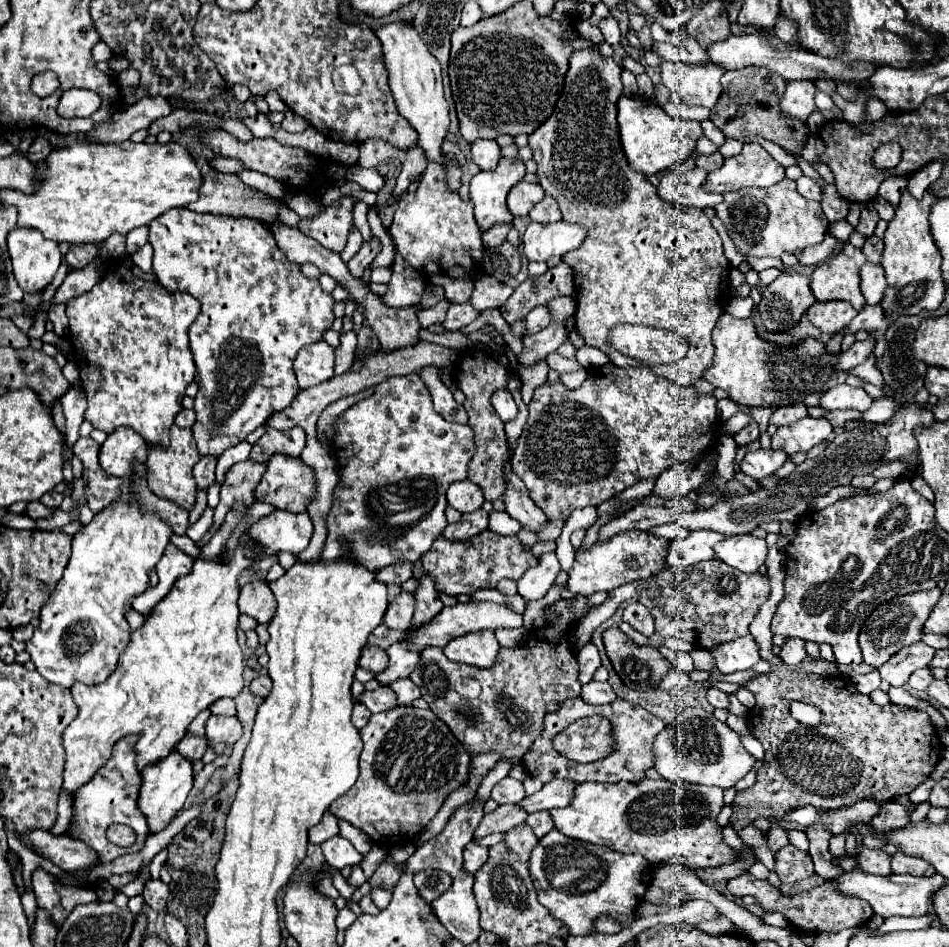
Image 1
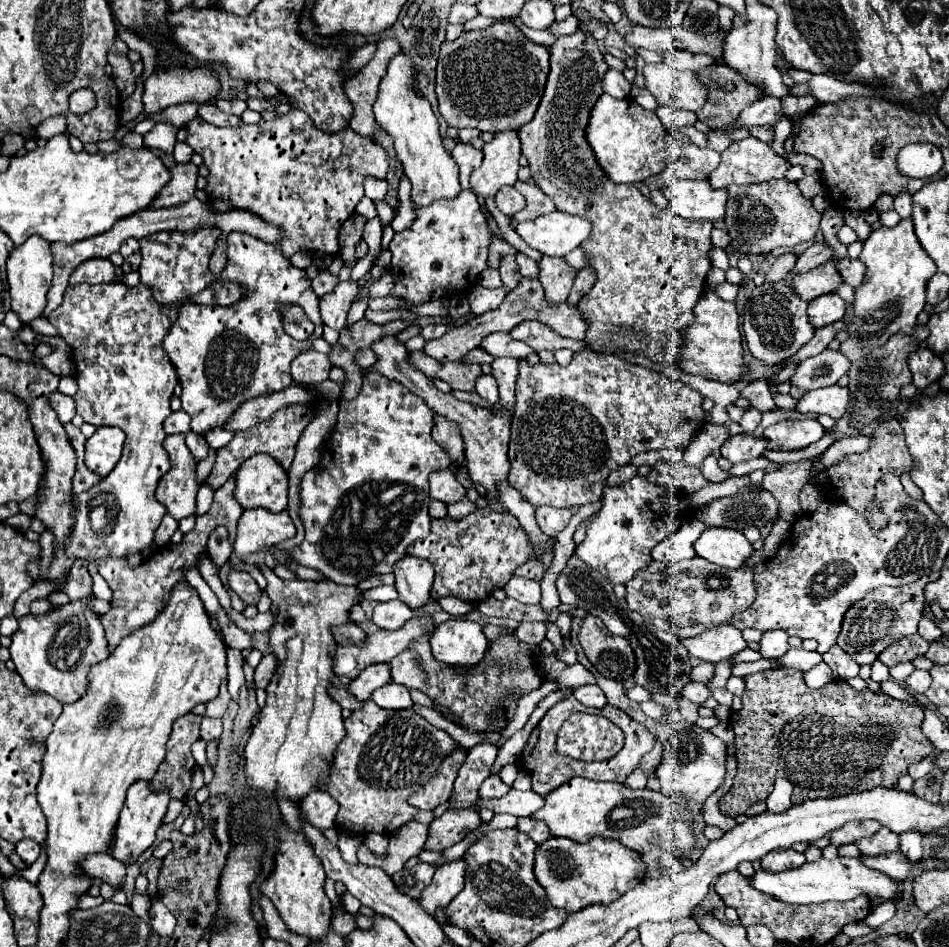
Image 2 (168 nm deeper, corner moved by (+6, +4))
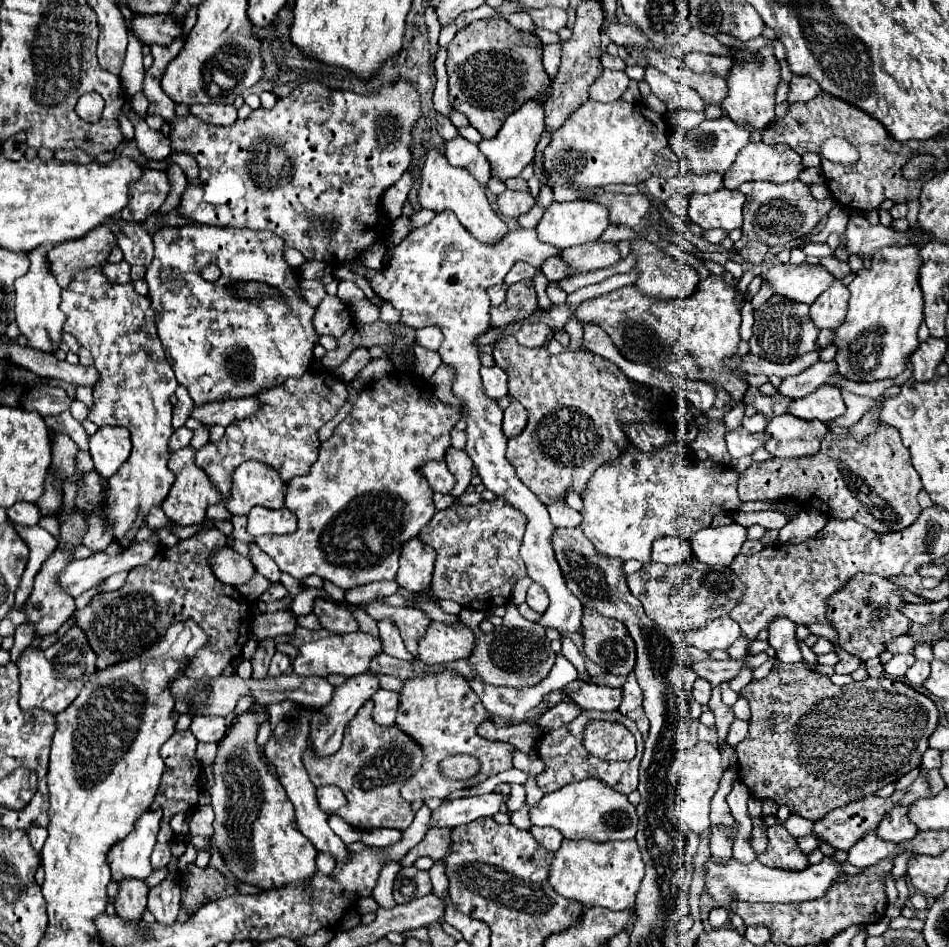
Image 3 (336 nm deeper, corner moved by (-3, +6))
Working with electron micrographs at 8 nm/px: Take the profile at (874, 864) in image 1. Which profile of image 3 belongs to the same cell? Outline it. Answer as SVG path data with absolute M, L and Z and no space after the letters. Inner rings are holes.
M901 805L887 811L885 817L881 819L881 825L877 827L877 835L893 843L913 839L917 835L917 825L909 819L909 807Z

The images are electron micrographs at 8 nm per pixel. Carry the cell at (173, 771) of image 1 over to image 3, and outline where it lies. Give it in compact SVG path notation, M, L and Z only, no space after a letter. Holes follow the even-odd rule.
M145 811L129 837L113 845L107 853L107 863L113 875L113 881L123 879L147 879L153 871L149 857L155 847L159 833L161 811Z

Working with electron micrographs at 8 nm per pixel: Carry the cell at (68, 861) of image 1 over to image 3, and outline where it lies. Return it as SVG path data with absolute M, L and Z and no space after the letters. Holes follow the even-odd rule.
M121 881L119 893L115 897L115 911L123 921L141 921L141 915L147 905L149 887L145 881Z

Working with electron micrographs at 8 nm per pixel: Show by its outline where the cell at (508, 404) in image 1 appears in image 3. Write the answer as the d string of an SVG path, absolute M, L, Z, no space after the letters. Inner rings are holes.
M483 367L481 369L481 379L483 379L483 389L489 393L489 397L501 399L507 397L507 375L501 367Z

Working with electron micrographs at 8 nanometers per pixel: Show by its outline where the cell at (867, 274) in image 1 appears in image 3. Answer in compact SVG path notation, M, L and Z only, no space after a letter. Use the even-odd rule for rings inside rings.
M827 257L827 259L819 259L819 265L823 265L835 279L843 279L845 275L849 275L851 273L851 269L849 269L849 265L847 263L843 263L843 261L839 261L839 259L835 259L835 257Z

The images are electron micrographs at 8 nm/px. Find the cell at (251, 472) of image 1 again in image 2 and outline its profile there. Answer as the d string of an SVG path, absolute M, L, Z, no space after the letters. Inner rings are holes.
M236 475L228 477L228 481L214 493L214 503L212 503L210 511L196 519L196 527L184 535L182 543L158 549L140 567L132 569L128 563L120 563L120 559L104 559L104 563L98 563L98 573L108 581L108 585L114 591L114 599L110 601L112 609L106 615L102 615L102 623L104 623L104 629L108 635L108 645L112 647L112 651L114 651L116 643L120 643L126 635L134 633L136 629L140 629L156 619L156 615L162 611L164 603L168 601L172 587L180 579L184 579L182 571L186 567L196 567L196 557L200 551L207 550L208 537L216 527L224 525L230 531L230 543L232 543L234 533L236 533L236 523L244 513L244 509L240 507L240 503L234 497L234 487L236 487Z

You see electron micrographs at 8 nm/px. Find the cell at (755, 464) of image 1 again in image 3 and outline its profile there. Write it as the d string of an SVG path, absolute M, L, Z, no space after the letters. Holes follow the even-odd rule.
M737 427L729 433L725 433L727 451L735 459L743 457L743 455L751 455L755 449L763 447L767 439L769 437L765 437L765 433L749 433L745 427Z

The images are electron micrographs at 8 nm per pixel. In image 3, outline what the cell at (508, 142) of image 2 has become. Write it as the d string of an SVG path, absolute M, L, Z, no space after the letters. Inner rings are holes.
M547 87L541 97L527 99L515 113L511 113L505 119L501 131L493 139L485 139L485 141L479 143L481 153L487 157L487 161L491 165L491 175L493 177L497 177L501 181L505 181L509 177L517 177L523 171L523 167L527 167L533 161L535 147L539 143L541 133L545 131L545 111L543 111L543 107L545 107L545 101L549 99L549 95L551 95L551 87Z

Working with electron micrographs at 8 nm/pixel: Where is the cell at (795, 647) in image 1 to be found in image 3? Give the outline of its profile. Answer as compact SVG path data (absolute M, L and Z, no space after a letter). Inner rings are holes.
M775 617L769 627L769 643L775 649L775 655L781 663L801 661L801 651L795 641L795 623L787 617Z

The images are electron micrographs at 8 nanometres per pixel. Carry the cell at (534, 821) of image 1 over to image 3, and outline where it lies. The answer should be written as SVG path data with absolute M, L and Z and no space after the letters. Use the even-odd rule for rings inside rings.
M531 827L531 835L537 839L539 845L543 845L547 851L557 851L561 841L563 841L563 835L551 827Z

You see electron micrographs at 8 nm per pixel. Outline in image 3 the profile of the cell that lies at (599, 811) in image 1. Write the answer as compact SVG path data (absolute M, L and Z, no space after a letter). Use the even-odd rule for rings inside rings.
M587 777L579 783L569 783L549 795L543 795L539 803L529 807L531 823L537 827L553 827L563 833L565 839L589 839L595 843L603 841L625 841L635 839L637 833L637 811L625 795L609 789L603 781Z

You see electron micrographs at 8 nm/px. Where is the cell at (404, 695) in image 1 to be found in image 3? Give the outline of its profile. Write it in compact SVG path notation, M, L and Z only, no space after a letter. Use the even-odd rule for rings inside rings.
M379 689L371 699L375 703L371 719L377 725L393 725L393 717L397 713L397 693L387 691L387 689Z

